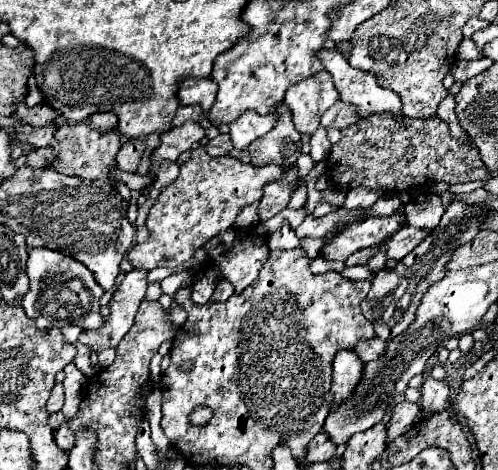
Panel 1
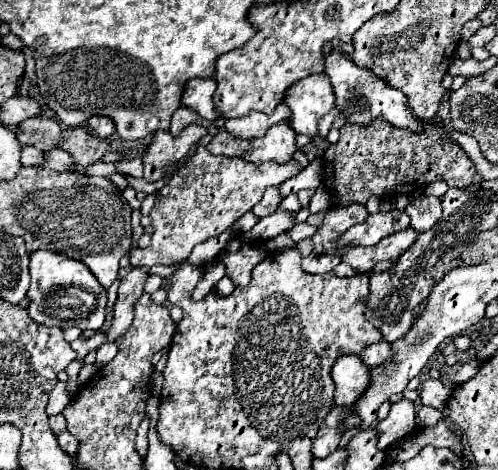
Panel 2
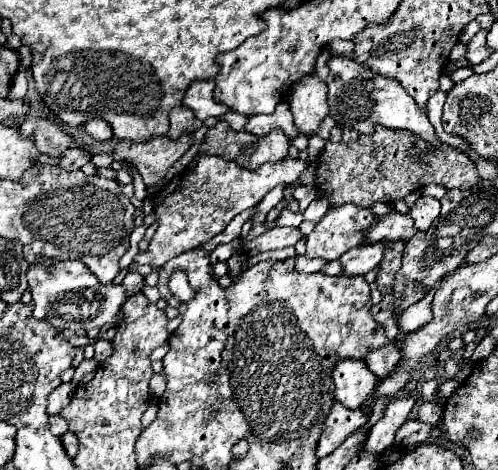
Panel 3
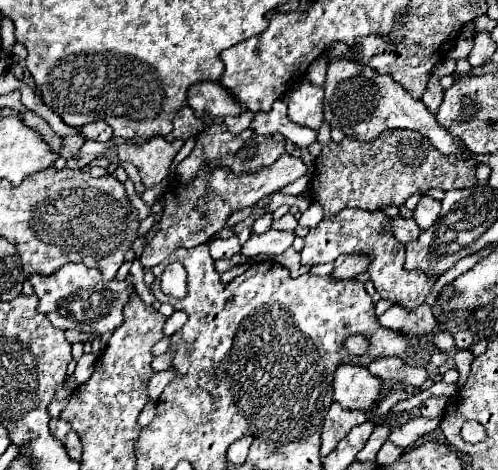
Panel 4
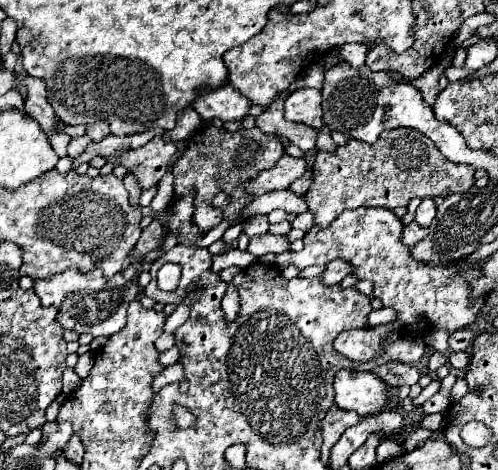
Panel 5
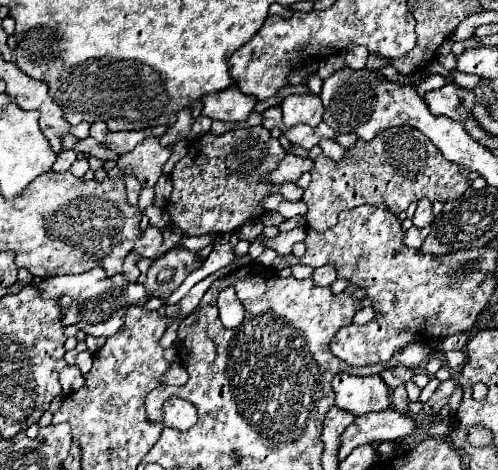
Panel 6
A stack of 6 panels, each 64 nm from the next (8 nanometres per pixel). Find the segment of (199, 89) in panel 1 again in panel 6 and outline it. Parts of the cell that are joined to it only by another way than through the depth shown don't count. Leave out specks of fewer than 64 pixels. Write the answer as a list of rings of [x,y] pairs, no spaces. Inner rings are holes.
[[[230,86],[222,92],[202,96],[202,116],[222,122],[242,122],[256,102],[254,96],[244,96],[236,86]]]

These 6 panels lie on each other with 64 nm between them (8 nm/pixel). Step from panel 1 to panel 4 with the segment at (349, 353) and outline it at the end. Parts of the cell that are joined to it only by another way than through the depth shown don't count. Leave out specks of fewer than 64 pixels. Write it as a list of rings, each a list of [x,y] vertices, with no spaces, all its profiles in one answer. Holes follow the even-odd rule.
[[[342,364],[334,372],[334,400],[338,404],[342,404],[342,408],[348,408],[348,410],[368,410],[368,408],[372,408],[380,400],[380,388],[382,388],[382,380],[372,376],[364,366]]]

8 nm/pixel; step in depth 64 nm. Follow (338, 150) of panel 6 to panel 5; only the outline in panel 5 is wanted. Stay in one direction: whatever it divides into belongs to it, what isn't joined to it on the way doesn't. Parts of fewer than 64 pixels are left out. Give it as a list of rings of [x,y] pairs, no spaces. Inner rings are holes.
[[[322,128],[320,132],[318,132],[318,142],[316,142],[316,148],[318,150],[332,150],[332,148],[336,148],[336,144],[332,142],[332,138],[330,138],[330,130],[328,128]]]

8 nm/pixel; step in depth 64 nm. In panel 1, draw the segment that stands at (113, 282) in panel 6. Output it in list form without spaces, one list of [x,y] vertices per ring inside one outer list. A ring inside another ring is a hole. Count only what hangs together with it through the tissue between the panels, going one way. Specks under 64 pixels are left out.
[[[28,248],[26,274],[30,278],[30,288],[22,296],[22,308],[38,328],[62,328],[64,324],[98,328],[102,324],[102,288],[96,284],[92,272],[88,272],[88,268],[84,268],[84,264],[80,264],[78,260],[72,260],[72,256],[50,248]]]

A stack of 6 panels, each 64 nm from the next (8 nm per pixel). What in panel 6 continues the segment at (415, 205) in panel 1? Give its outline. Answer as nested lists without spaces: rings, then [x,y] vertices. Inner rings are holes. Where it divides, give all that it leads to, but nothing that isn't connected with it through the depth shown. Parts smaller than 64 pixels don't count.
[[[424,198],[424,200],[418,202],[418,208],[416,208],[416,214],[414,214],[412,222],[414,222],[414,226],[424,228],[424,226],[430,226],[432,220],[434,220],[434,216],[432,216],[432,202]]]

